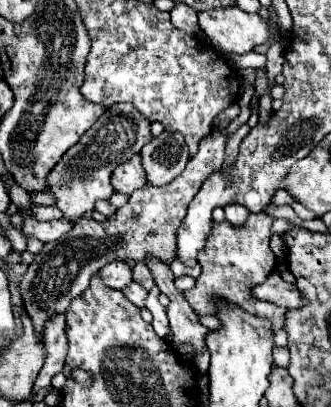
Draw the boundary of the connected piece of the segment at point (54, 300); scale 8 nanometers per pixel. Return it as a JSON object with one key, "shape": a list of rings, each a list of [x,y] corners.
{"shape":[[[254,85],[241,89],[238,104],[240,116],[230,122],[222,132],[208,134],[198,148],[198,154],[190,158],[188,166],[180,176],[176,176],[170,184],[162,188],[154,188],[146,184],[142,190],[134,190],[130,194],[130,200],[118,210],[114,220],[104,220],[98,224],[94,218],[84,216],[80,218],[70,234],[64,234],[60,240],[44,244],[42,252],[36,254],[36,260],[30,264],[26,278],[20,282],[20,292],[24,306],[34,322],[34,328],[38,332],[44,330],[46,320],[56,312],[66,312],[72,298],[80,296],[88,284],[92,274],[96,274],[102,266],[106,266],[112,260],[134,260],[134,262],[146,262],[146,254],[160,258],[162,262],[170,264],[176,250],[176,230],[186,216],[186,208],[200,190],[202,182],[212,174],[218,172],[218,166],[224,162],[224,148],[230,134],[234,134],[242,124],[246,124],[250,118],[250,102],[255,93]]]}

